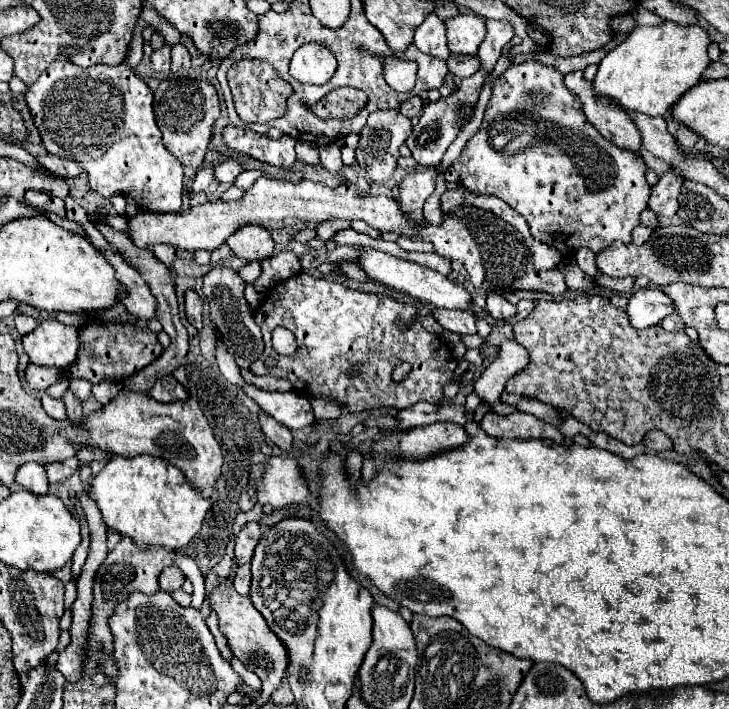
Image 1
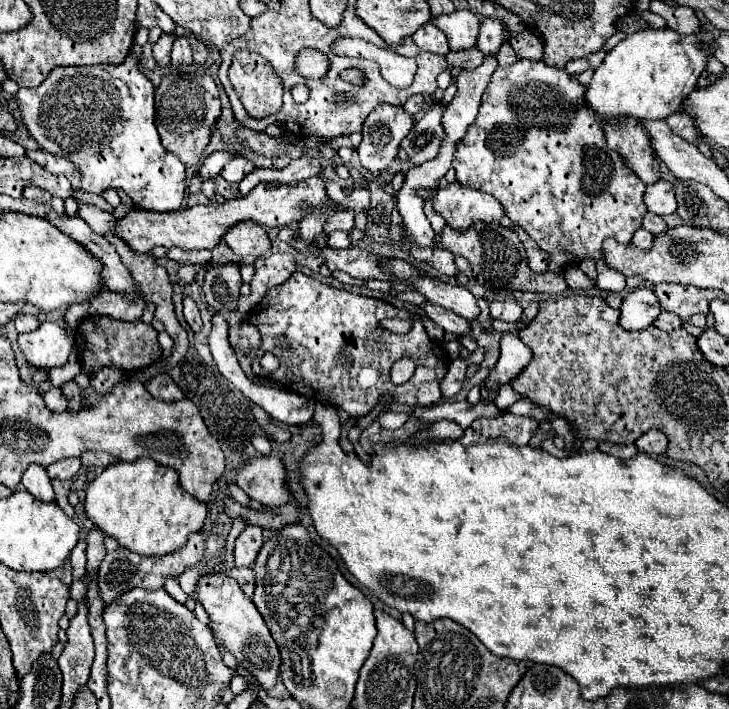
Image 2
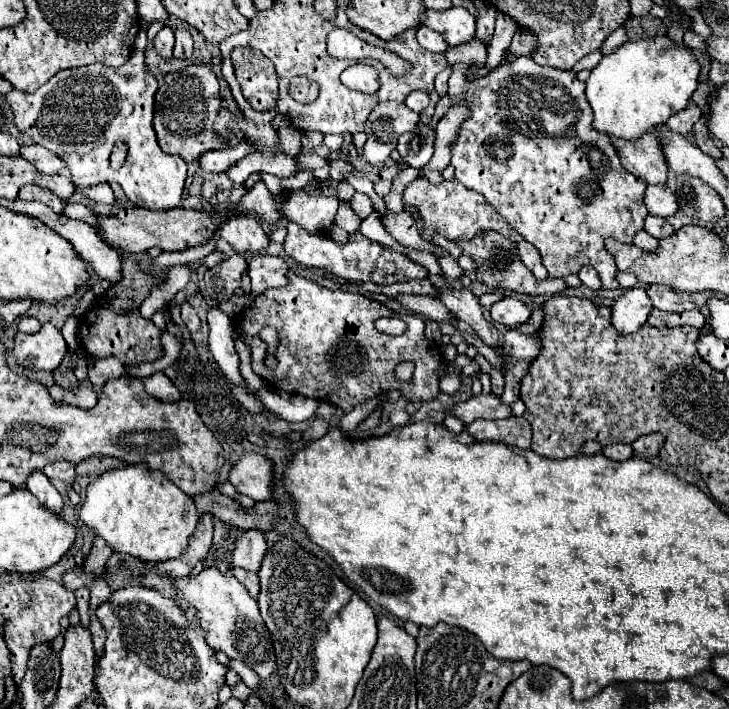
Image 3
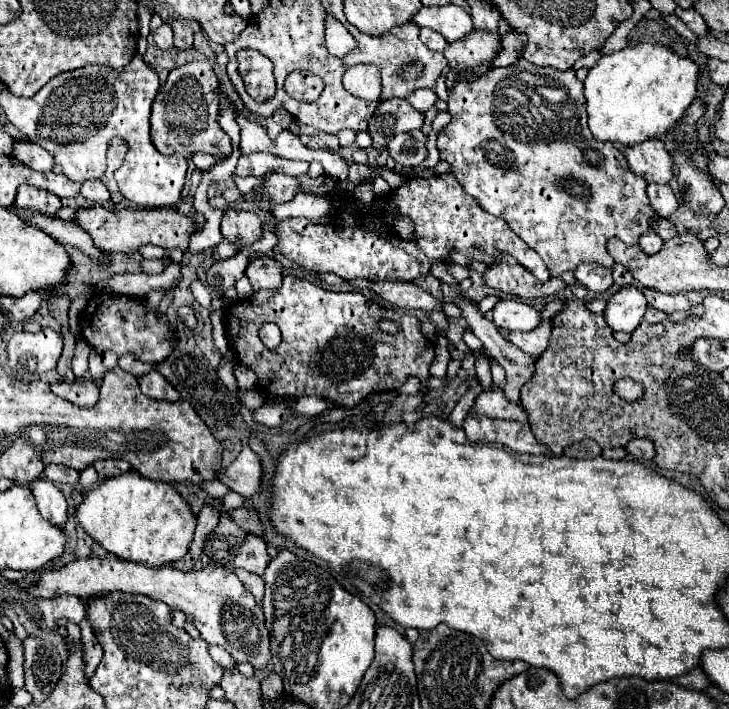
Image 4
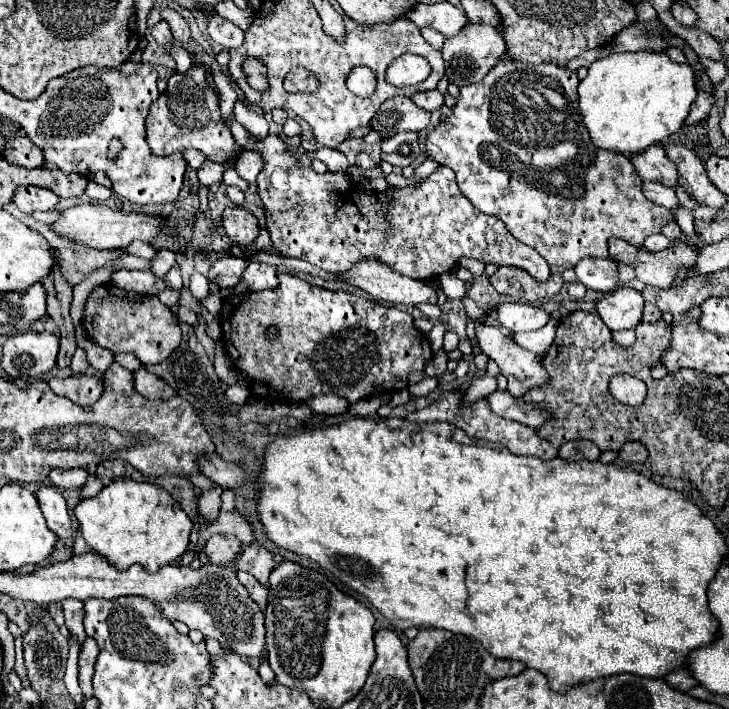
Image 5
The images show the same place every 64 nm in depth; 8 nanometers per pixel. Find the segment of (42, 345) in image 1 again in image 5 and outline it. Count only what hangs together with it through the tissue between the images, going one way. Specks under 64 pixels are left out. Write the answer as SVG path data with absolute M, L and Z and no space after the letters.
M24 332L6 340L2 366L10 378L36 378L56 366L60 340L50 332Z

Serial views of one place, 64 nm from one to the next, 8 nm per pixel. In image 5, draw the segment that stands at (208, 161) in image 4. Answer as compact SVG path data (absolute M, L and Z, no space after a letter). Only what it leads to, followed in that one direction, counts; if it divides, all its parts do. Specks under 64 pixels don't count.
M190 148L190 152L184 152L184 158L186 158L186 162L188 162L188 164L190 164L194 170L202 168L202 164L206 162L206 156L204 156L202 152L192 150L192 148Z

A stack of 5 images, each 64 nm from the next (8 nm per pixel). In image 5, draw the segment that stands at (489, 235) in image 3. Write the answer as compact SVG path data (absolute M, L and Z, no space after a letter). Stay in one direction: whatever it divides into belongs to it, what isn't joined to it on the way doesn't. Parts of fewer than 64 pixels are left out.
M500 266L492 276L490 284L500 292L508 294L520 302L536 302L542 298L552 298L560 292L564 286L564 280L560 274L554 274L546 282L534 280L528 272L522 268L512 268L512 266Z

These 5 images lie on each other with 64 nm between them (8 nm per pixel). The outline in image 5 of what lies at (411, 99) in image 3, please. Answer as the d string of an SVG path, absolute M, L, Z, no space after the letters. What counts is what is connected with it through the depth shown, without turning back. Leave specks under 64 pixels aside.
M426 90L426 92L416 92L412 96L412 102L418 106L418 108L424 108L428 112L440 108L444 104L444 96L438 92L438 90Z

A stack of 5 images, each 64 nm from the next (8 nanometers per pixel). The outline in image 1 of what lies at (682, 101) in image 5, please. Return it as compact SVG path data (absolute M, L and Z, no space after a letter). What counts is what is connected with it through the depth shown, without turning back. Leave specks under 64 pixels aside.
M664 20L660 26L636 26L624 42L602 58L594 78L594 90L612 96L626 110L638 110L648 116L666 116L670 106L696 86L702 72L710 66L710 44L712 38L700 24L680 26Z

